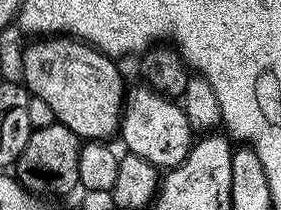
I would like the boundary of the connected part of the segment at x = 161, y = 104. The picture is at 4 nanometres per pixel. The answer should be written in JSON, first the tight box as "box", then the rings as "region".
{"box":[120,86,194,170],"region":[[[149,86],[134,88],[125,93],[120,137],[127,153],[142,158],[157,170],[180,166],[188,158],[194,132],[181,103],[159,95]]]}

